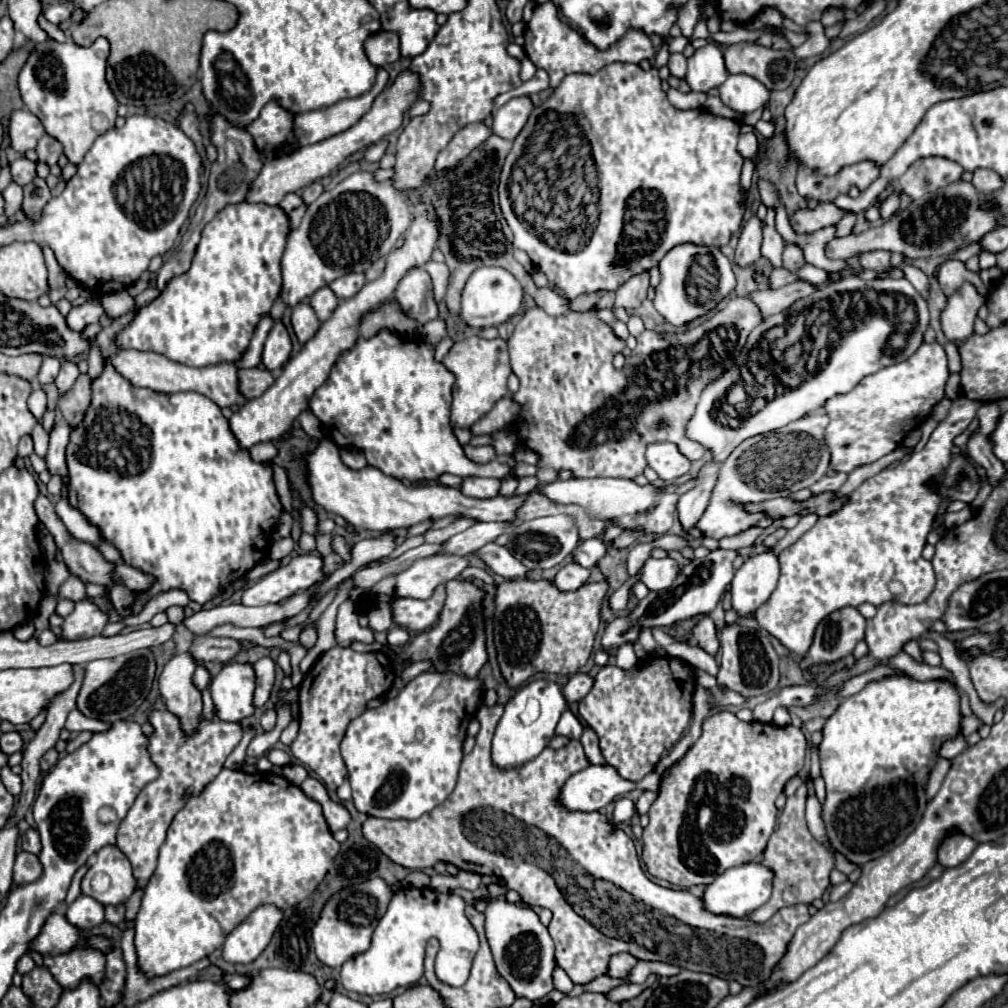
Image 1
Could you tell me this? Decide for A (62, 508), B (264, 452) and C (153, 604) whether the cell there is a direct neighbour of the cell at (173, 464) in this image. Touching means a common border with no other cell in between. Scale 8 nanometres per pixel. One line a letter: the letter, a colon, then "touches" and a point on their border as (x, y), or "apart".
A: touches (86, 517)
B: touches (256, 461)
C: touches (162, 591)

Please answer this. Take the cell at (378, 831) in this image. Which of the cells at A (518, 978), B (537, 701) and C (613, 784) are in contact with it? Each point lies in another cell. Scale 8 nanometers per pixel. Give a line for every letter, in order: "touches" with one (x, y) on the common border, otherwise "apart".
A: touches (553, 943)
B: touches (491, 742)
C: touches (561, 790)

